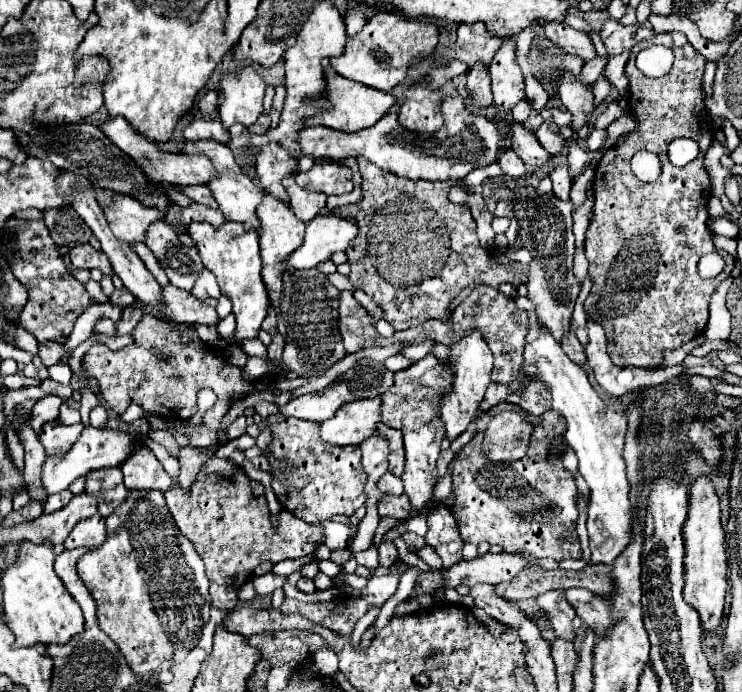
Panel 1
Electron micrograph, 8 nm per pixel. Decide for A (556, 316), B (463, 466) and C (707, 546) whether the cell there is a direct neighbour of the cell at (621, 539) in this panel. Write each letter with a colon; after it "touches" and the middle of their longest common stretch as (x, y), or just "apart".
A: touches (550, 333)
B: touches (564, 420)
C: apart

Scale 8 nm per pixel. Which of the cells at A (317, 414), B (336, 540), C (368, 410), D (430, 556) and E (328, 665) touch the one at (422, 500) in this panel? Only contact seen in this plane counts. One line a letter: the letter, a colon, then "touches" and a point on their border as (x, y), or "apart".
A: touches (391, 385)
B: apart
C: touches (380, 408)
D: apart
E: apart

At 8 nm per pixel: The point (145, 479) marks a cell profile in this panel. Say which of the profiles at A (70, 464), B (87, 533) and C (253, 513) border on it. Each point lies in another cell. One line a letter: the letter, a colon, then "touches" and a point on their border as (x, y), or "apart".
A: touches (131, 453)
B: apart
C: touches (172, 486)

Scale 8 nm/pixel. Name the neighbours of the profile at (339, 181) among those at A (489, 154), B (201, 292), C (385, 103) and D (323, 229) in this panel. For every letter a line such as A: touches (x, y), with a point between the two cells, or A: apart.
A: touches (330, 160)
B: apart
C: apart
D: apart

